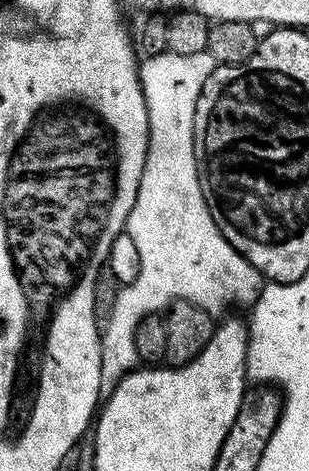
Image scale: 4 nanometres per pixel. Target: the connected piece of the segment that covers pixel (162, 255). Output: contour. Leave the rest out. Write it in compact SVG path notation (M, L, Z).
M166 50L161 55L146 56L138 64L139 84L147 106L147 156L141 173L141 183L137 189L137 201L133 201L133 209L127 218L125 235L126 238L131 238L131 243L135 246L135 255L139 258L139 272L128 287L127 284L120 286L113 301L113 309L101 327L99 344L103 393L111 392L124 375L136 370L139 358L135 348L135 334L137 325L146 315L162 312L175 300L184 299L205 309L211 316L219 317L226 307L231 307L234 303L255 304L265 286L263 274L245 257L241 257L241 253L237 253L237 249L233 249L229 241L225 241L201 193L195 160L193 117L197 109L197 97L201 97L201 89L205 81L209 81L209 73L213 73L216 66L215 59L207 50L188 55L178 55Z

